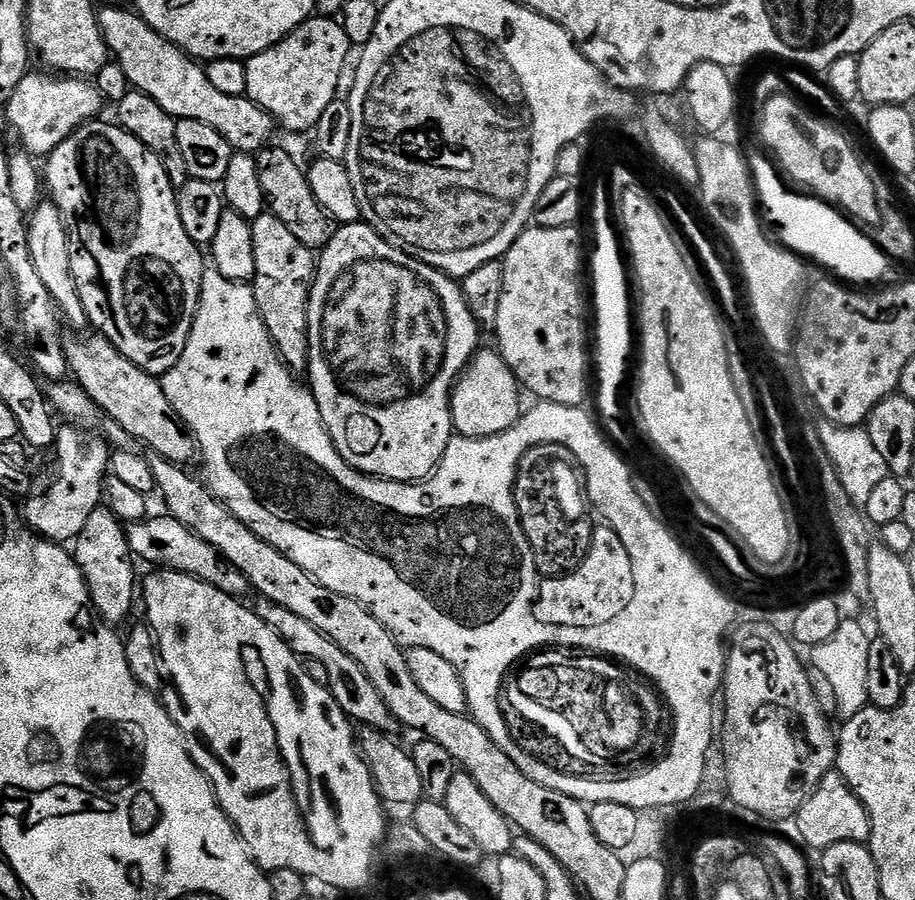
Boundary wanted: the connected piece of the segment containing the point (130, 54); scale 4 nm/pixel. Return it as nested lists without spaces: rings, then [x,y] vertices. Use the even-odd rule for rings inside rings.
[[[103,8],[98,12],[102,38],[106,42],[111,59],[126,73],[129,85],[135,91],[144,92],[166,114],[178,120],[206,122],[214,126],[222,138],[236,152],[255,154],[261,148],[269,147],[274,129],[272,116],[262,110],[247,95],[231,96],[221,94],[208,77],[207,71],[177,44],[172,44],[162,34],[148,25],[139,12],[128,8]]]

